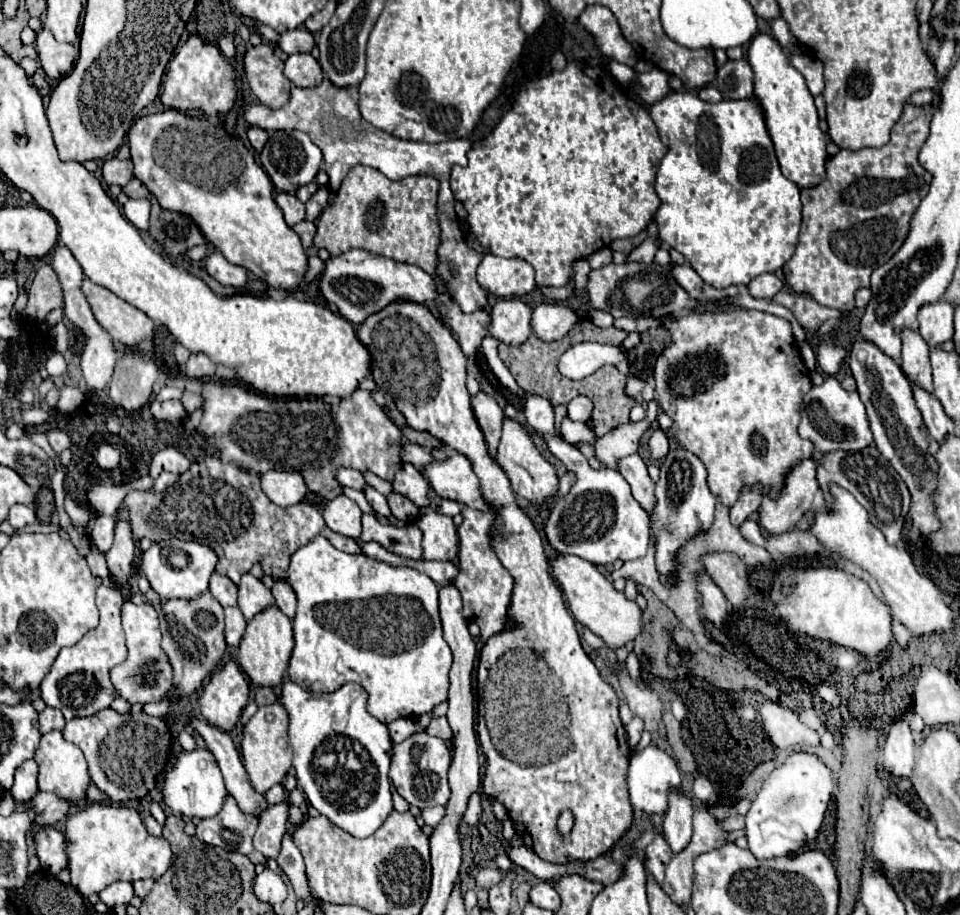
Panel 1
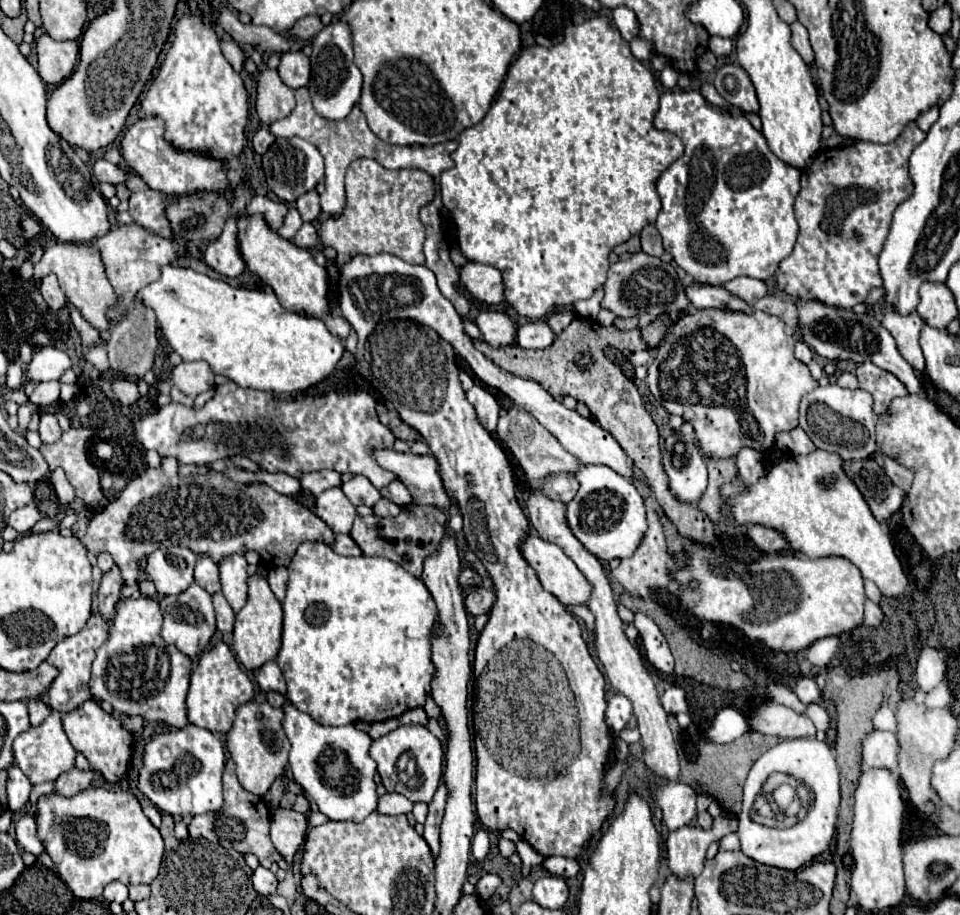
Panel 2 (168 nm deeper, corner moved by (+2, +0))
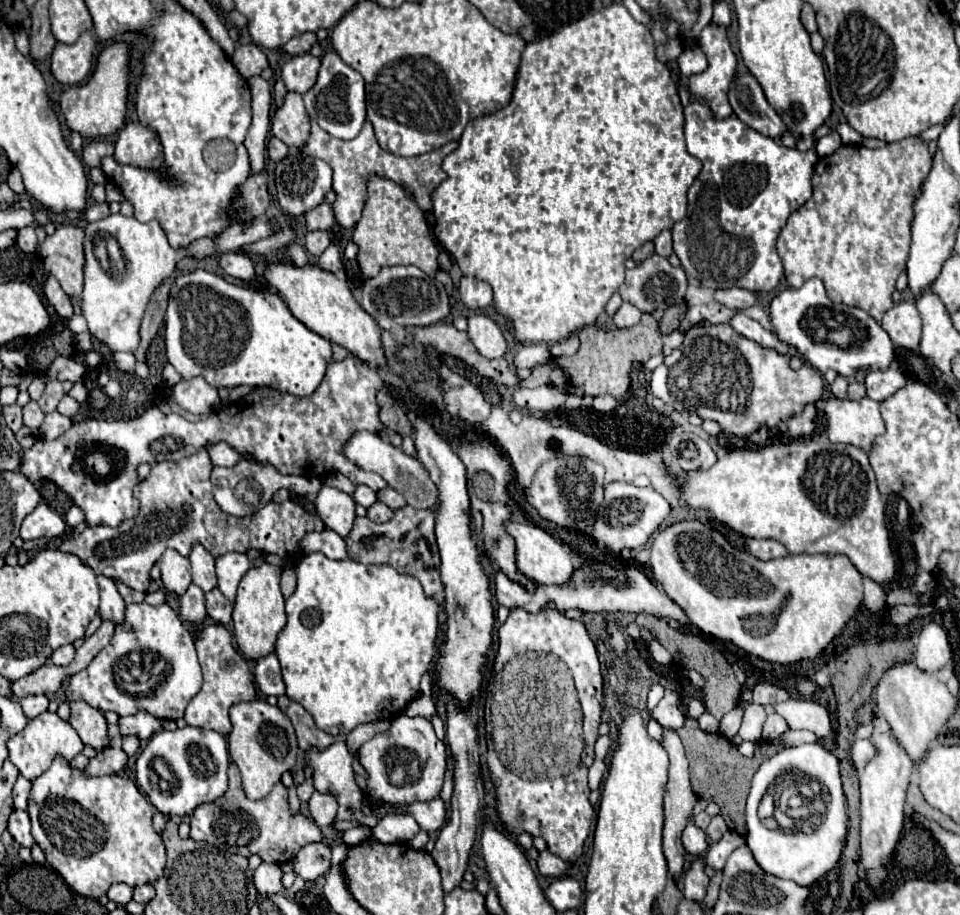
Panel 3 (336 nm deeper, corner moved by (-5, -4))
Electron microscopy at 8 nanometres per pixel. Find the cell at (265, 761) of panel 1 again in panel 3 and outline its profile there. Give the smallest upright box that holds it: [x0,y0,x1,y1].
[228,701,298,799]

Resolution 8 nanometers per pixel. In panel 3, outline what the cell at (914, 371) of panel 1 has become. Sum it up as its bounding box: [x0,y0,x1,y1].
[882,301,922,351]

